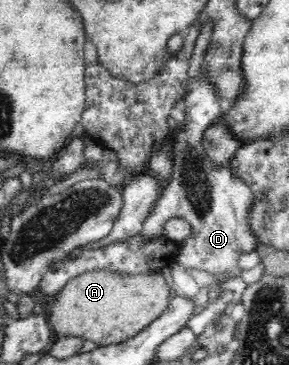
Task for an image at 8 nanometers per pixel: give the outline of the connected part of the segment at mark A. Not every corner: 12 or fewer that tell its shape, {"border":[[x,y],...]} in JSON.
{"border":[[93,269],[47,304],[59,337],[98,346],[140,333],[169,306],[159,271]]}

